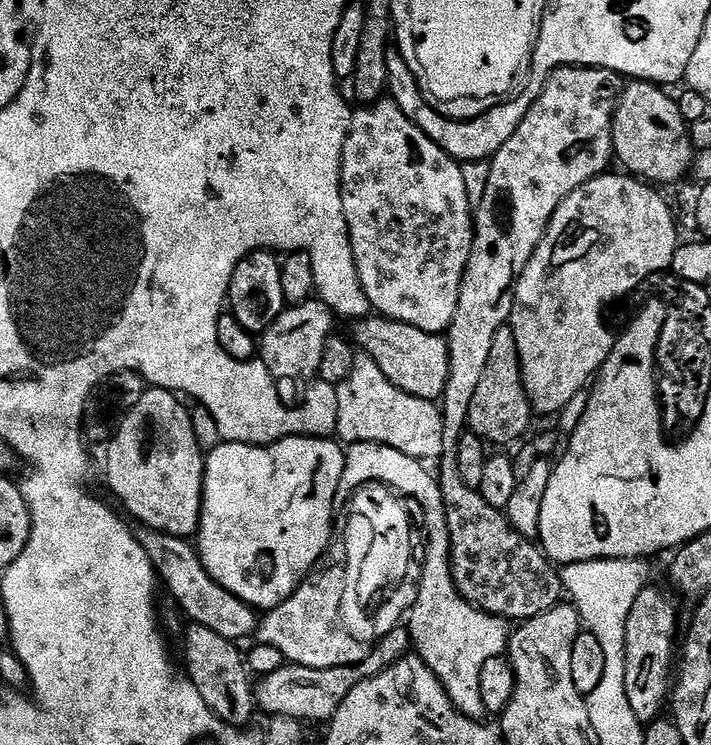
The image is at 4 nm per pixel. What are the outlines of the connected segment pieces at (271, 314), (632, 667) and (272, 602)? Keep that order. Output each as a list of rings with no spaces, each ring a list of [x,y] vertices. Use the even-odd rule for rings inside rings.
[[[261,250],[251,252],[246,258],[242,258],[242,262],[238,262],[238,266],[230,278],[226,304],[229,309],[232,307],[233,317],[228,314],[221,315],[218,322],[218,342],[230,358],[253,359],[257,355],[258,344],[255,339],[252,341],[252,336],[248,332],[263,334],[284,313],[286,307],[282,294],[282,274],[277,253],[271,250]]]
[[[645,586],[634,598],[630,618],[626,618],[626,698],[642,722],[661,715],[664,691],[668,688],[668,667],[672,664],[672,635],[676,632],[676,608],[664,592]]]
[[[288,436],[284,440],[278,440],[274,444],[229,444],[222,442],[213,452],[207,453],[204,462],[204,497],[200,507],[200,526],[198,529],[198,551],[200,561],[206,566],[210,578],[218,582],[230,594],[242,598],[257,610],[271,610],[276,608],[286,598],[296,593],[296,587],[304,581],[305,576],[315,568],[320,557],[327,553],[334,531],[334,519],[332,511],[338,508],[336,495],[338,494],[338,482],[342,482],[342,470],[344,469],[345,449],[335,439],[322,436]]]

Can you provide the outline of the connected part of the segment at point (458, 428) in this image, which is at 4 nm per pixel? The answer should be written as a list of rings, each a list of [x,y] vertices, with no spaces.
[[[569,66],[558,68],[549,76],[544,89],[530,106],[522,126],[514,130],[514,138],[502,146],[490,160],[490,182],[486,182],[486,194],[482,194],[482,206],[474,209],[474,227],[476,237],[466,262],[466,270],[460,287],[458,310],[450,322],[446,339],[450,356],[450,374],[446,378],[446,390],[439,401],[442,418],[442,446],[444,453],[438,460],[440,472],[438,479],[442,490],[442,502],[446,510],[446,524],[452,547],[452,577],[460,597],[481,608],[492,616],[501,616],[509,622],[523,622],[550,610],[561,603],[565,590],[560,581],[559,571],[544,554],[539,543],[524,537],[512,528],[508,517],[499,508],[490,506],[486,498],[477,489],[462,482],[458,474],[458,442],[468,428],[470,402],[478,391],[478,382],[482,382],[482,370],[490,358],[490,346],[494,343],[494,334],[505,327],[512,318],[513,292],[520,275],[526,270],[534,250],[544,237],[552,215],[558,206],[574,190],[578,190],[595,176],[609,171],[608,163],[613,163],[612,119],[616,105],[622,95],[622,77],[605,68],[577,68]]]

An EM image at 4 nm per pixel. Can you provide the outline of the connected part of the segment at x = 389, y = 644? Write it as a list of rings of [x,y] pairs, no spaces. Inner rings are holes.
[[[401,626],[390,630],[380,639],[379,644],[373,648],[371,654],[362,662],[350,666],[338,666],[318,670],[310,666],[298,666],[297,664],[285,663],[284,667],[261,675],[254,688],[254,695],[261,713],[268,712],[269,717],[290,716],[301,722],[308,720],[321,720],[327,722],[342,706],[346,694],[358,686],[366,678],[376,676],[383,668],[397,664],[410,652],[410,637],[407,627]]]

